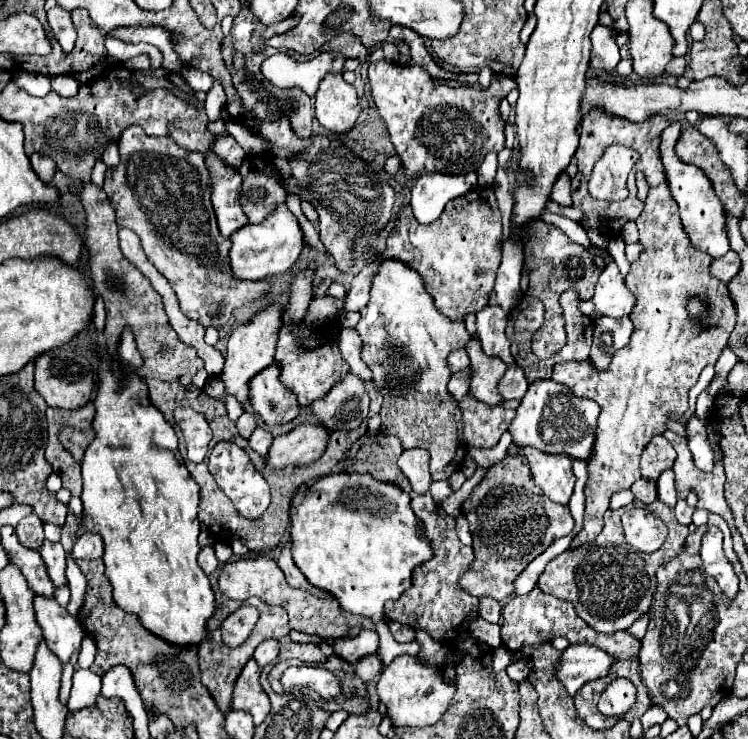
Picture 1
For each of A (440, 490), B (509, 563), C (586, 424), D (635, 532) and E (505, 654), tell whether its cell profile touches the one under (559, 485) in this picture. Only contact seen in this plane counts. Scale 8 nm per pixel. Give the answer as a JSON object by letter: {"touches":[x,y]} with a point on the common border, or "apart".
{"A":"apart","B":{"touches":[539,486]},"C":{"touches":[547,454]},"D":"apart","E":"apart"}

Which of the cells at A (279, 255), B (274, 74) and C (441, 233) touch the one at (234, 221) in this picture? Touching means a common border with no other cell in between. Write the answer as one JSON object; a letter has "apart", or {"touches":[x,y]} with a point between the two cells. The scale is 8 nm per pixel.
{"A":{"touches":[237,229]},"B":"apart","C":"apart"}

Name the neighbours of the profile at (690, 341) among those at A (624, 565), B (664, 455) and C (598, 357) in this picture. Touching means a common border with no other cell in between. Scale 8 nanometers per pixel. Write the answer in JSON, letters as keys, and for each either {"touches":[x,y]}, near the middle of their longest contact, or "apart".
{"A":{"touches":[597,535]},"B":{"touches":[642,452]},"C":{"touches":[616,350]}}

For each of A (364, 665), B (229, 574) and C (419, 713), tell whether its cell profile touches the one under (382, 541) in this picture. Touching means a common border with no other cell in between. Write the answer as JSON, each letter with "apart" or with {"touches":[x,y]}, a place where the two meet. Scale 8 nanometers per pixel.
{"A":{"touches":[378,660]},"B":{"touches":[338,603]},"C":{"touches":[398,656]}}

